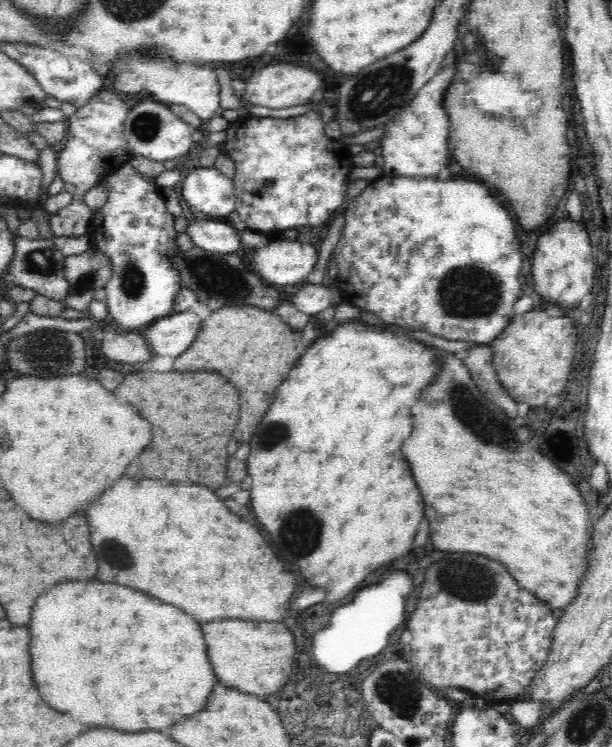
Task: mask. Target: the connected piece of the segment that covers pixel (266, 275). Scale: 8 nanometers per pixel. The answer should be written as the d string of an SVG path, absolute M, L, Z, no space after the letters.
M278 240L278 242L268 242L264 248L258 251L254 258L254 272L266 280L270 286L289 286L303 281L314 270L314 265L318 260L319 248L311 242L286 242L286 240Z

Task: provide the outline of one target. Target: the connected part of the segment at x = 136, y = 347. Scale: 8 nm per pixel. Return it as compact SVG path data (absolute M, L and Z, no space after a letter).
M136 331L117 333L112 338L102 339L100 350L111 365L131 368L134 363L150 359L150 353L146 352L146 345Z

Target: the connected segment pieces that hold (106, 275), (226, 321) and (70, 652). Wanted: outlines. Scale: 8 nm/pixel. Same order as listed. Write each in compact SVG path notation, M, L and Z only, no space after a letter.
M98 251L70 255L63 259L62 275L66 281L66 298L60 303L64 309L88 310L96 290L105 288L110 280L110 259Z
M224 304L204 322L200 322L200 332L194 336L190 348L176 358L174 370L218 370L236 386L240 392L240 416L234 438L248 444L256 426L272 404L276 388L288 378L290 370L296 366L300 354L306 348L300 340L301 333L294 334L276 314L256 306L230 304L232 306Z
M76 580L76 582L62 582L56 586L50 586L46 594L38 596L34 606L32 606L32 616L28 622L30 628L30 642L28 642L28 652L30 652L30 664L32 664L32 674L34 682L46 700L54 710L60 712L70 712L76 720L82 724L94 728L94 726L118 726L118 730L164 730L170 724L180 722L184 716L190 716L198 710L202 710L210 686L214 686L214 673L210 669L211 665L206 656L206 643L202 640L202 633L198 628L198 621L189 614L168 606L140 590L128 588L128 586L118 586L110 582L98 582L98 580Z

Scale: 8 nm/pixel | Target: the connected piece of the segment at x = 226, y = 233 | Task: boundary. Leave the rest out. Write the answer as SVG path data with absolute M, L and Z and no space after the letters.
M193 220L188 235L196 247L212 254L236 254L245 246L240 241L241 233L232 224L224 224L220 220Z

